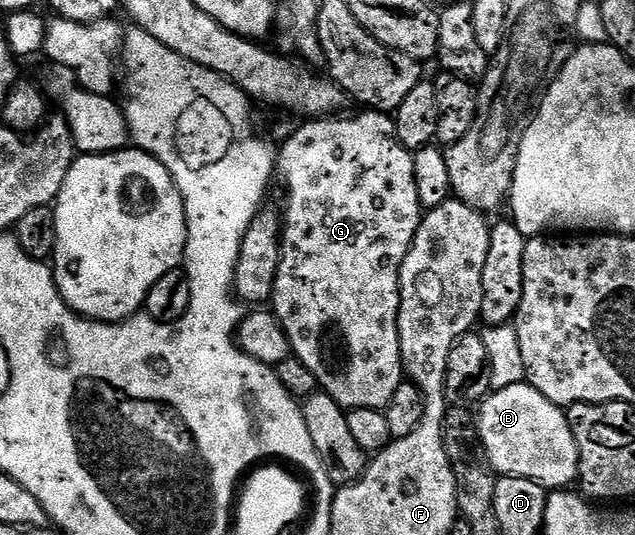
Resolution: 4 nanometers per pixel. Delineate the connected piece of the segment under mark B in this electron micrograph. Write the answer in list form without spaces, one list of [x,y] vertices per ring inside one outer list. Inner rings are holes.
[[[526,381],[509,385],[509,389],[492,390],[487,398],[478,404],[477,430],[483,443],[483,452],[487,454],[492,472],[496,476],[525,477],[542,483],[548,489],[567,489],[578,480],[579,450],[564,408],[537,393],[537,389]]]

